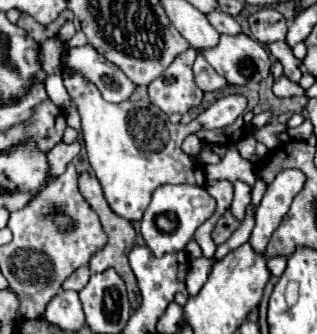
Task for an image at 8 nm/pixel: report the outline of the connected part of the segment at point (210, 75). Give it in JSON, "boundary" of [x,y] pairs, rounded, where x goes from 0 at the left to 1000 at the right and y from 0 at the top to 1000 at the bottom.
{"boundary":[[[625,165],[618,183],[612,183],[612,249],[618,249],[618,260],[631,260],[644,278],[700,266],[700,260],[713,254],[707,231],[694,231],[694,225],[669,207],[669,195],[656,195],[656,183],[650,183],[637,165]]]}

